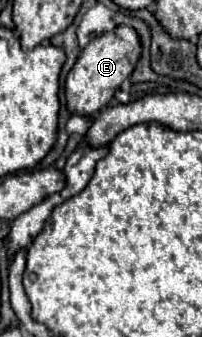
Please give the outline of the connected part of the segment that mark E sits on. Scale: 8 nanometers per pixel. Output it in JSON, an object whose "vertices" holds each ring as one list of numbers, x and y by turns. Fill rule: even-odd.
{"vertices":[[119,25,113,31,97,35,81,51,75,67,65,81,65,97,71,113,79,115,97,115,101,107,107,107,119,89,119,85,133,73,141,57,141,39,133,27]]}

